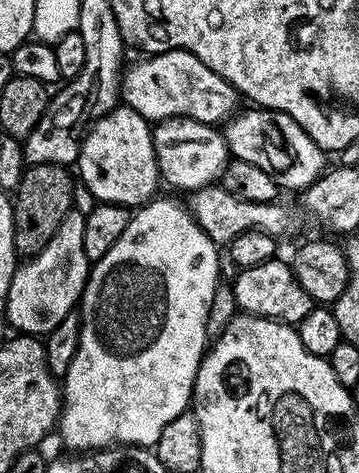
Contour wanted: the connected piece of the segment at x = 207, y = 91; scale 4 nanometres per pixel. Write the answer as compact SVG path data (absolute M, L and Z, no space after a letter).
M167 49L164 53L141 56L141 61L129 64L123 70L120 96L129 109L138 111L150 123L171 117L189 117L213 127L227 122L237 112L241 94L228 81L222 79L202 59L185 49Z

